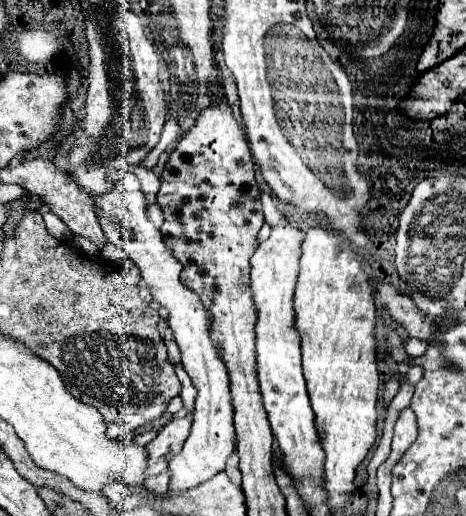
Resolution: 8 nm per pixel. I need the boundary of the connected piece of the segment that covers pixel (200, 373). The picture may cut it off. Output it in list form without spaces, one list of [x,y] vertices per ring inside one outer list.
[[[116,170],[112,172],[112,184],[114,184],[114,192],[94,198],[98,206],[98,216],[102,216],[100,218],[102,230],[106,238],[112,244],[120,246],[140,268],[140,274],[144,282],[150,286],[154,300],[158,300],[160,306],[170,310],[170,328],[176,336],[182,354],[182,364],[190,374],[194,388],[198,390],[190,436],[184,442],[180,454],[176,454],[170,462],[170,470],[172,470],[170,488],[186,490],[198,486],[200,482],[206,482],[208,478],[212,478],[212,474],[222,472],[226,466],[226,458],[234,452],[232,398],[228,388],[228,374],[220,356],[220,348],[210,338],[210,322],[212,322],[210,314],[202,306],[200,298],[180,282],[180,272],[182,272],[180,262],[172,258],[170,250],[164,246],[160,238],[160,230],[146,218],[146,202],[144,202],[144,194],[140,192],[140,182],[136,180],[134,174]]]

